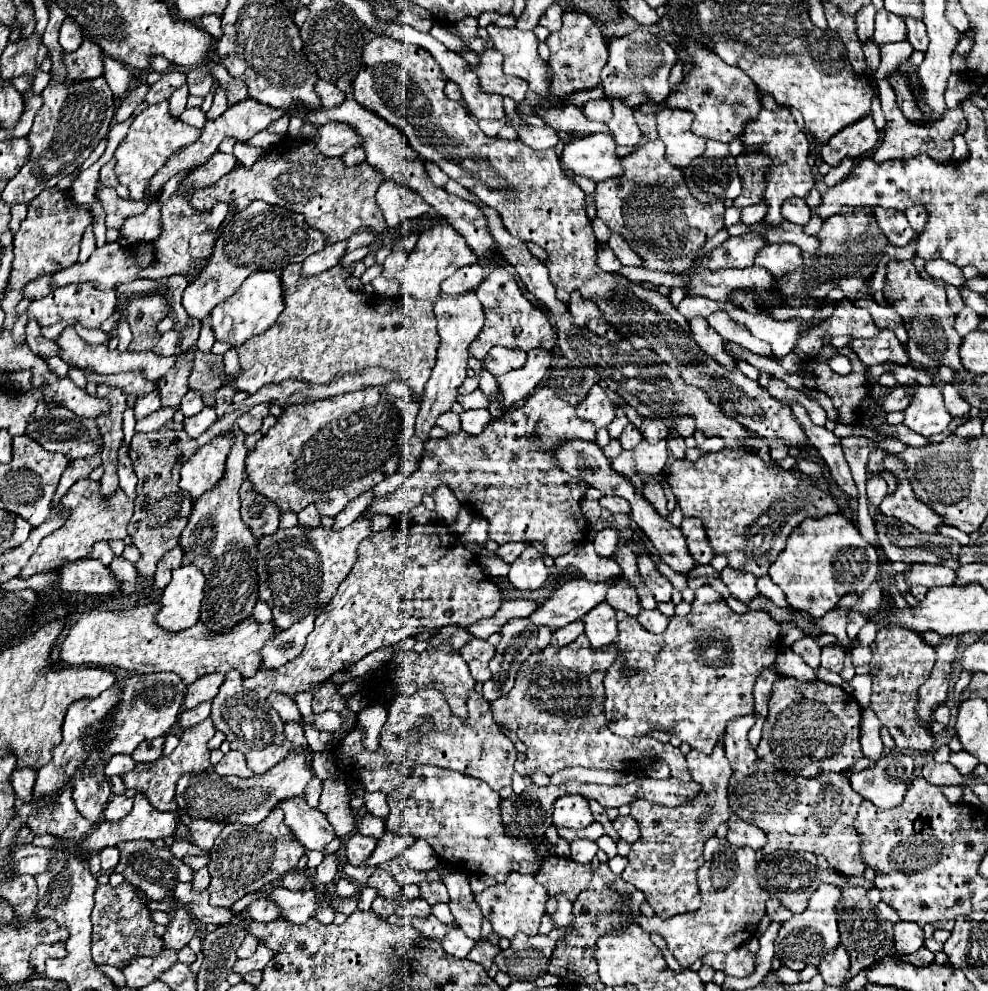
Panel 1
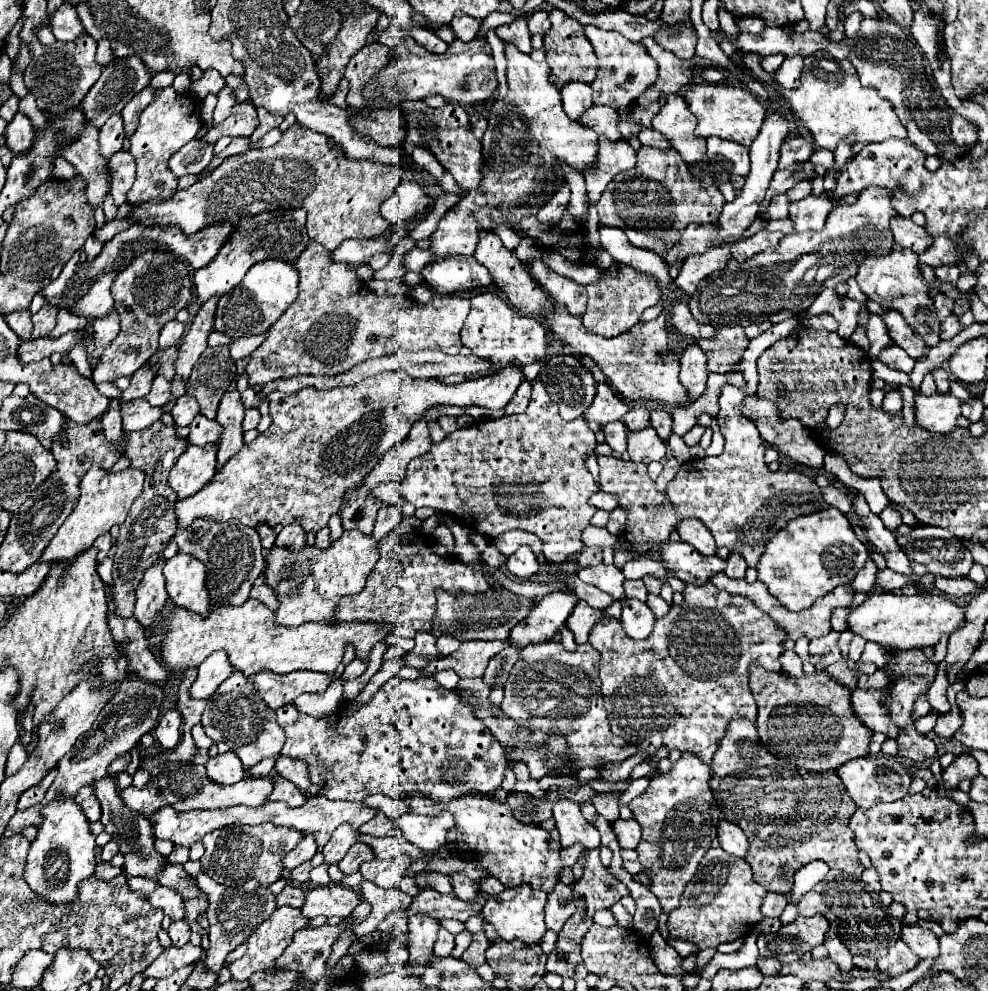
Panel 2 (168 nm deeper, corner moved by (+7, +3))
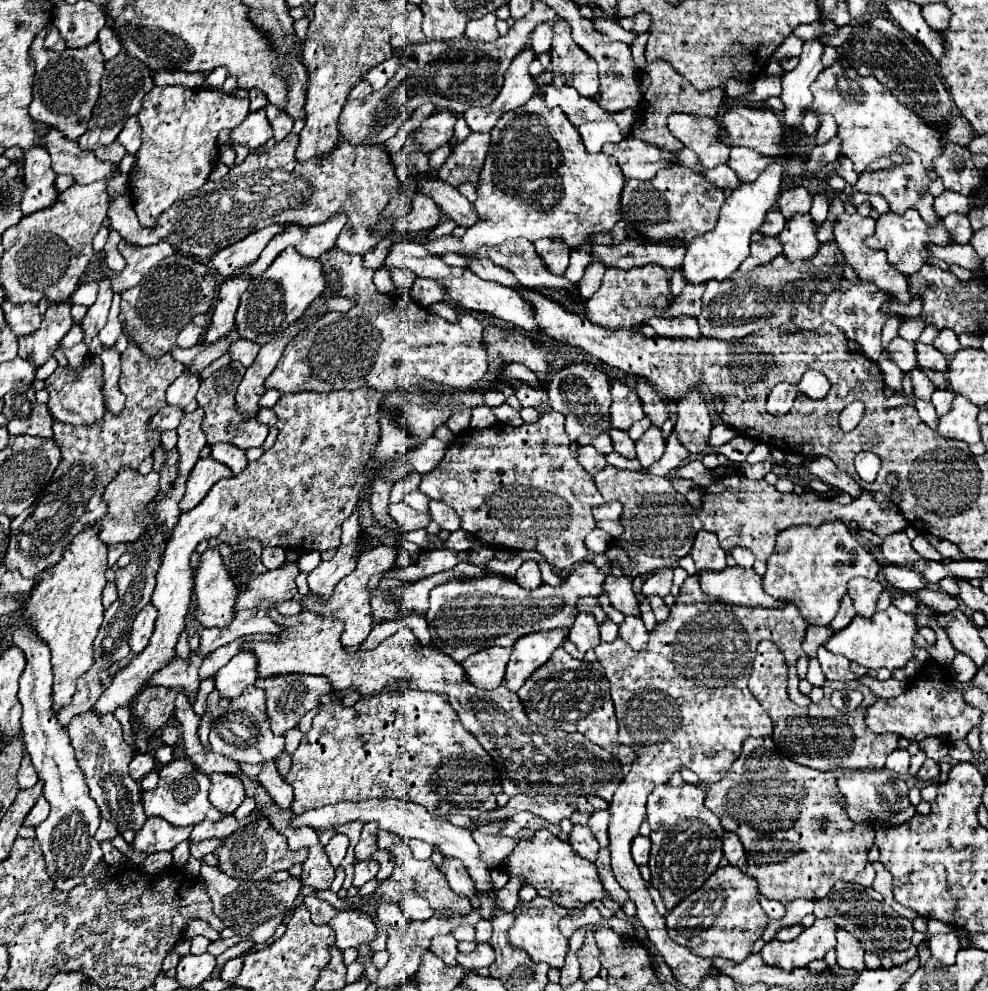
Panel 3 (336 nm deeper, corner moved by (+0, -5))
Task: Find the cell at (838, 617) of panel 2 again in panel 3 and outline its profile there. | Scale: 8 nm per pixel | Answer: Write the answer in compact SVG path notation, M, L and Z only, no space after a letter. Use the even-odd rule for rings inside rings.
M844 596L844 598L840 600L840 610L838 610L836 618L832 620L830 628L832 628L834 632L838 632L838 630L844 628L846 624L850 624L850 620L852 620L854 616L856 616L856 610L854 610L854 606L852 606L852 602L850 602L850 596Z

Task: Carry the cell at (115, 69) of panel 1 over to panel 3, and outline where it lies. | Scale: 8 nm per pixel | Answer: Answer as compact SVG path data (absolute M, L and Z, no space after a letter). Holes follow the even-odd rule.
M110 20L106 22L104 30L98 34L98 40L96 40L96 42L100 44L100 52L104 54L104 58L106 58L106 60L114 58L114 56L122 50L120 40L118 40L118 36L116 36L116 34L114 34L114 30L112 30L112 22L110 22Z

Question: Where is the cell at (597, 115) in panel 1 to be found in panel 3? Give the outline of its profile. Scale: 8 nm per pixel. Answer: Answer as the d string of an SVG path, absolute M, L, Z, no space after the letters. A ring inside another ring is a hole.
M552 84L546 86L544 90L544 100L548 108L560 106L562 112L568 116L568 120L578 128L582 122L592 122L592 120L608 120L610 114L596 104L590 98L580 96L576 90L570 90L570 86L564 88L554 88Z

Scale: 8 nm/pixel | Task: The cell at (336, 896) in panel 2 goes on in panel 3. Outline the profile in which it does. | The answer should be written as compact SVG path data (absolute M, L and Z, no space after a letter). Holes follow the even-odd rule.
M340 910L338 916L330 920L332 930L336 932L336 946L340 950L358 948L364 942L372 942L376 938L376 926L372 918L362 910Z

